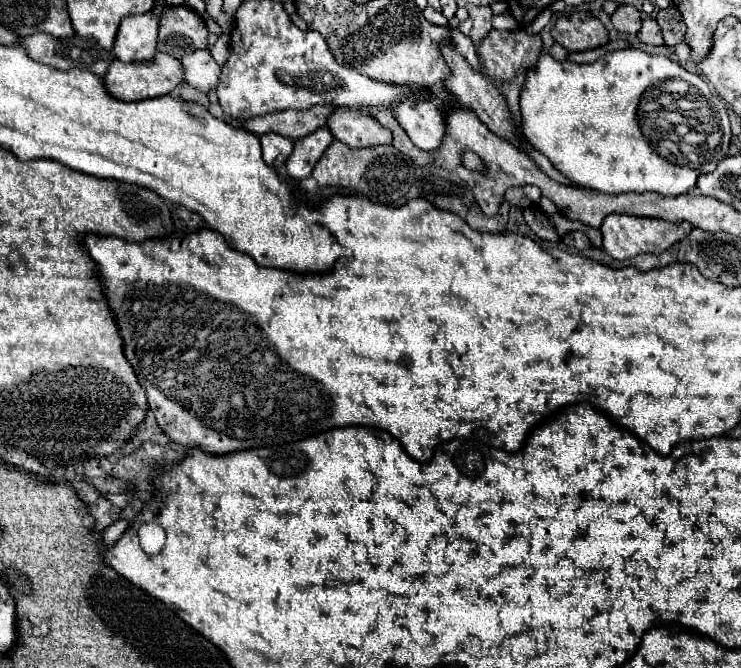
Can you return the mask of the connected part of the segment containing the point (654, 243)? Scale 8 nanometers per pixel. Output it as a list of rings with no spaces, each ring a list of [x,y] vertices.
[[[612,213],[604,219],[600,229],[604,235],[606,253],[618,261],[624,261],[624,259],[632,259],[640,253],[654,253],[654,255],[664,253],[666,249],[670,249],[672,245],[676,245],[678,241],[688,237],[688,233],[692,231],[692,225],[688,225],[688,223],[672,225],[672,223],[660,221],[660,219],[644,219],[644,217],[630,217],[630,215]]]

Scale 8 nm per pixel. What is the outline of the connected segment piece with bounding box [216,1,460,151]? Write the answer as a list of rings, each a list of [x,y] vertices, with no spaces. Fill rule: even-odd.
[[[242,1],[236,11],[236,27],[232,31],[232,53],[222,67],[216,95],[226,115],[234,119],[252,119],[286,109],[306,111],[314,105],[332,103],[372,115],[376,107],[388,107],[410,141],[422,151],[436,151],[446,135],[448,111],[460,107],[448,89],[428,89],[426,99],[418,99],[422,91],[410,85],[392,85],[368,79],[356,69],[336,63],[326,39],[316,31],[300,31],[290,15],[274,1]]]

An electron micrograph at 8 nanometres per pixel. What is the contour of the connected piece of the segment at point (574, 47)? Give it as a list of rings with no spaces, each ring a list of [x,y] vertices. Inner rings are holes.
[[[590,13],[560,15],[552,27],[552,37],[568,51],[588,51],[608,43],[606,27]]]

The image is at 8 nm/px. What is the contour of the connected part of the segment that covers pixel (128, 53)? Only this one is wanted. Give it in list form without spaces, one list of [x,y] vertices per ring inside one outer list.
[[[152,11],[142,15],[128,15],[120,23],[112,51],[120,61],[150,61],[158,51],[156,41],[158,17]]]

